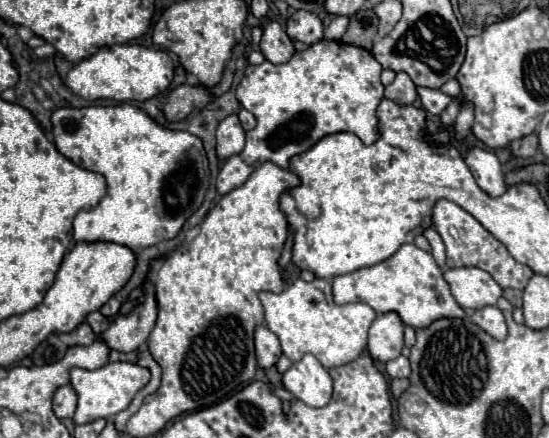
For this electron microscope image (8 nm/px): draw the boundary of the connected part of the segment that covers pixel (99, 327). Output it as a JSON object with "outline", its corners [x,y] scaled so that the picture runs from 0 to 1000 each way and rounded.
{"outline":[[[166,712],[162,721],[158,721],[158,740],[169,749],[169,758],[180,767],[180,763],[188,763],[188,753],[195,753],[195,744],[199,744],[199,726],[191,726],[184,712]]]}

